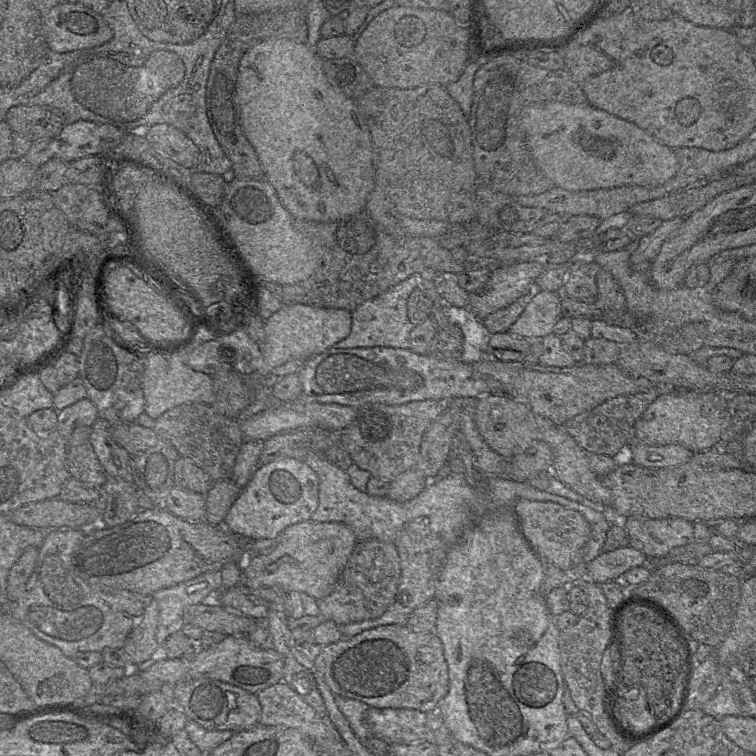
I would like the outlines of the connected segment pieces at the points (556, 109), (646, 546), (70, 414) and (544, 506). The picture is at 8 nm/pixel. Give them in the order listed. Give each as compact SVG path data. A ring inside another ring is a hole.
M532 103L521 112L521 128L540 171L554 184L570 191L624 185L658 186L679 170L673 149L637 125L590 104Z
M678 517L621 519L629 546L648 558L665 557L670 550L695 542L693 523Z
M88 398L58 411L56 430L66 439L79 426L91 427L98 419L96 406Z
M524 498L518 499L511 508L524 538L543 562L569 570L583 561L584 548L590 538L590 525L579 512L552 501L540 502Z

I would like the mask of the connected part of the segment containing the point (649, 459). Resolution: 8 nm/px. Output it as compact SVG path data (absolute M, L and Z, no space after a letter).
M630 442L632 463L649 468L672 468L687 463L694 452L678 445L651 446L644 443Z

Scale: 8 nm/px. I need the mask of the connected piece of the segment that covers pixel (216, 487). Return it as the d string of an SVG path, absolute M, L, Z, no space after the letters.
M231 479L214 481L205 495L206 521L212 525L224 525L226 515L241 490Z

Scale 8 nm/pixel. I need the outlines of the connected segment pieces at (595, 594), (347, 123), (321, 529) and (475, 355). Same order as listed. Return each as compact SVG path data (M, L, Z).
M577 582L588 597L587 611L579 617L575 625L560 631L559 648L561 654L561 668L565 687L569 690L572 700L579 710L589 713L597 727L597 732L610 742L610 749L622 755L629 744L614 730L602 708L602 695L605 689L601 675L600 661L605 651L611 645L609 617L611 608L600 585L591 582Z
M271 38L259 42L249 48L240 59L236 81L236 98L244 135L258 155L264 172L264 179L274 187L282 205L294 219L332 223L365 210L369 194L376 185L376 169L369 128L354 100L335 90L329 83L323 72L323 61L324 59L317 54L316 50L306 43L297 43L283 38Z
M308 520L293 524L277 537L277 547L270 554L253 555L244 561L242 582L259 582L265 587L287 588L322 600L334 589L357 543L354 532L343 523Z
M442 295L439 296L444 315L462 331L464 350L461 361L470 364L480 361L488 351L492 334L469 308L452 306Z

